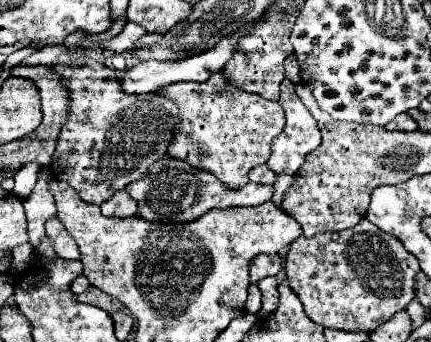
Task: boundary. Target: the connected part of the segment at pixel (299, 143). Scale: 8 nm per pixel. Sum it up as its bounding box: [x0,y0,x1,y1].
[267,80,321,174]

